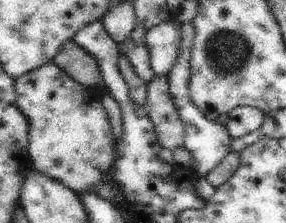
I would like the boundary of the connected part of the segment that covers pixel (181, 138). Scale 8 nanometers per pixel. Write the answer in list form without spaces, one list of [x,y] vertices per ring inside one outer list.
[[[153,76],[147,84],[147,90],[145,108],[154,124],[159,144],[169,150],[184,146],[186,126],[173,104],[168,78]]]

